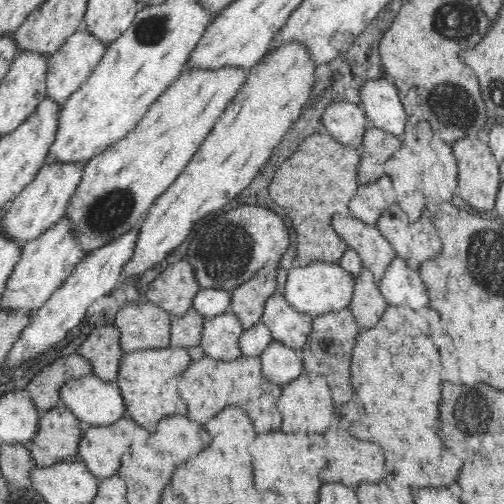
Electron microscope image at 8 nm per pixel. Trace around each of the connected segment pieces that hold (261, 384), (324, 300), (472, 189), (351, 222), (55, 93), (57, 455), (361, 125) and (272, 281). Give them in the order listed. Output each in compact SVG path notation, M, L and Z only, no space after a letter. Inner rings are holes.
M205 355L204 358L191 361L190 366L178 378L178 394L186 401L186 406L188 405L188 418L204 424L214 418L222 408L234 404L248 412L248 416L254 420L258 434L280 430L281 414L276 416L276 410L268 408L276 408L276 400L280 398L281 392L282 386L274 384L263 375L260 357L243 355L234 360L222 361ZM264 412L272 414L266 416Z
M314 260L305 266L292 267L288 270L284 286L284 298L288 303L297 311L311 316L348 308L352 292L354 292L354 276L352 274L339 264L334 265Z
M469 135L462 137L451 144L457 160L458 184L456 194L468 202L475 209L488 211L495 208L496 194L502 182L499 163L492 154L488 144L480 141L478 137Z
M334 215L330 223L347 246L358 253L362 266L372 271L378 285L388 264L397 257L390 241L375 225L366 224L352 215Z
M83 27L69 36L60 50L49 58L48 70L46 71L46 98L52 99L54 102L60 102L61 105L66 104L68 98L76 93L86 78L94 72L105 50L104 42L101 42L100 38L96 38Z
M64 404L54 406L40 415L38 431L26 445L31 450L34 464L44 467L67 459L77 459L84 428Z
M338 101L325 108L321 122L339 143L361 149L366 132L366 113L360 105Z
M269 264L231 291L231 312L238 317L245 330L261 320L266 298L275 294L276 286L276 274L273 265Z

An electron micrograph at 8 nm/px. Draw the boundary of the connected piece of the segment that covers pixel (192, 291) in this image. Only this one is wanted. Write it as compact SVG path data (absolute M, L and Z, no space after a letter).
M187 260L178 261L168 265L151 282L146 301L167 310L172 316L179 316L192 307L200 288L194 276L194 267Z

